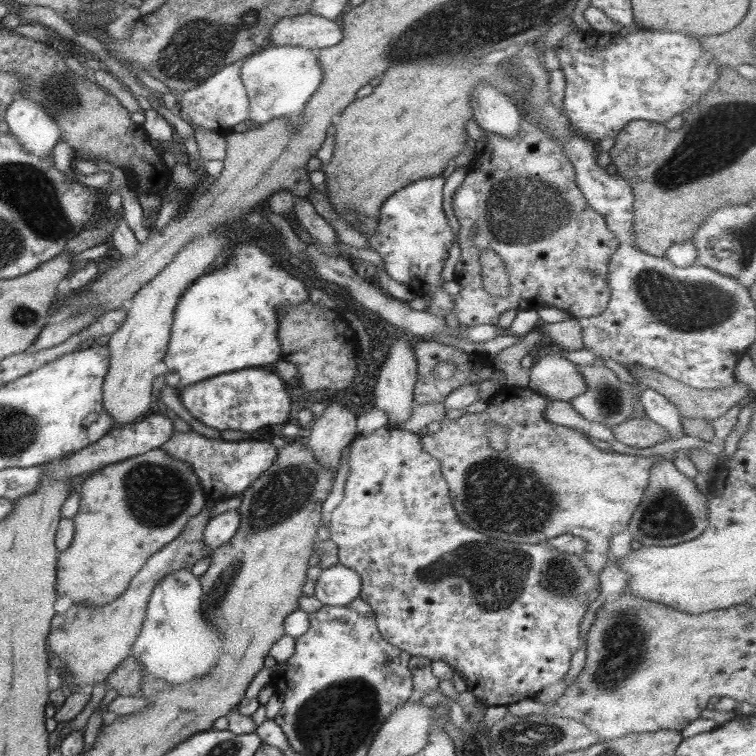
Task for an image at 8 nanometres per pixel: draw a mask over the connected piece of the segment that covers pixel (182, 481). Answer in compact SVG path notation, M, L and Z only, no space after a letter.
M155 448L144 452L143 454L120 460L119 462L108 464L107 466L97 469L90 473L86 479L80 484L80 499L78 511L75 512L72 521L74 524L74 532L72 542L66 550L58 552L56 555L56 585L54 590L61 596L67 596L73 605L81 604L83 607L99 607L108 604L109 601L116 600L129 585L130 579L138 574L138 571L144 566L144 563L158 552L163 546L171 543L175 537L181 533L184 524L187 520L199 514L199 510L203 508L204 504L203 490L199 486L199 480L193 474L189 464L185 464L183 460L175 459L175 456L169 456L167 452L163 452L160 448Z

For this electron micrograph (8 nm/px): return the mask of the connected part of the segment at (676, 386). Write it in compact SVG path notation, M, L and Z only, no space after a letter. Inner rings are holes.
M627 366L626 370L637 380L637 382L645 384L647 388L655 390L661 396L665 396L671 404L675 404L675 408L679 410L679 416L683 416L683 418L695 418L695 420L704 423L713 420L715 417L719 418L719 416L725 414L733 404L745 397L747 390L749 390L747 385L736 380L733 381L733 384L729 385L729 387L697 390L682 382L673 380L672 378L669 378L669 376L661 374L661 372L647 370L647 368L643 368L643 366Z

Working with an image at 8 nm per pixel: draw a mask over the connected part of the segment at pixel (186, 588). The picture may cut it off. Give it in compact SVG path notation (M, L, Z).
M187 570L167 574L150 591L139 636L135 636L129 650L129 657L139 661L142 676L155 676L173 684L183 684L214 670L223 654L223 636L211 622L202 618L200 596L199 580Z

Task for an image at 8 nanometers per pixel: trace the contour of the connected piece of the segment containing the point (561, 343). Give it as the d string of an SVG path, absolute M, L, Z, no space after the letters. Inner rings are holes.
M573 316L557 323L540 323L537 330L551 338L565 352L580 351L584 348L581 340L581 326Z

